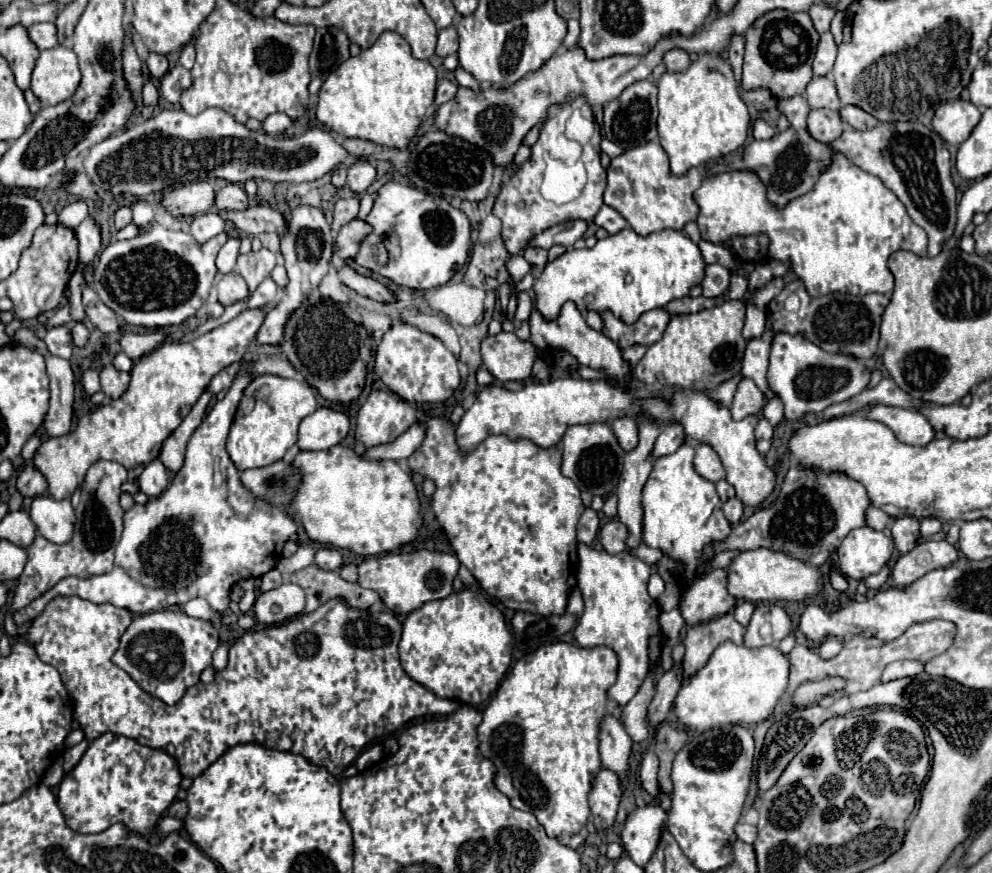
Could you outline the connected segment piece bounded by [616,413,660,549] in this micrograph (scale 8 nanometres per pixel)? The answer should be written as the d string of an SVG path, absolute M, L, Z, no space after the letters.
M644 413L636 415L636 423L638 423L638 431L640 431L640 435L638 435L640 441L638 441L638 445L632 451L628 451L624 455L624 471L620 475L620 483L618 483L618 491L616 491L616 495L618 495L618 519L628 527L628 533L630 533L630 537L628 537L628 549L638 547L640 541L642 541L640 491L642 491L642 487L644 487L650 471L652 471L652 463L654 463L652 447L654 447L656 437L660 435L660 425L656 421L652 421L648 415L644 415Z

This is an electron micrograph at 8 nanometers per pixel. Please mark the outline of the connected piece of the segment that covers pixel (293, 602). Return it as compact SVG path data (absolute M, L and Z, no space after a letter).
M284 583L264 591L254 603L254 617L264 625L280 625L304 611L304 591L296 583Z

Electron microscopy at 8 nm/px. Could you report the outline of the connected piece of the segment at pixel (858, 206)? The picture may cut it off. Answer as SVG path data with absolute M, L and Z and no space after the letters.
M836 153L830 167L820 173L814 191L790 201L784 209L778 209L766 201L766 189L760 183L758 175L752 171L734 171L704 179L702 187L694 193L694 199L700 207L696 223L700 227L702 239L724 243L734 235L766 233L770 237L770 257L792 265L792 271L804 281L812 297L822 297L828 293L888 293L894 287L894 277L886 265L890 253L912 251L918 255L926 255L928 239L924 235L924 229L910 219L900 199L888 187L884 187L880 179L850 163L842 153Z

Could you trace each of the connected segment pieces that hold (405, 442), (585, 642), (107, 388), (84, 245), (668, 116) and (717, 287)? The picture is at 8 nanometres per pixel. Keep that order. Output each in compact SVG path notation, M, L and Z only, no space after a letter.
M414 423L404 435L400 435L392 443L376 445L376 447L368 449L364 455L368 459L378 459L378 461L380 459L392 459L392 461L408 459L422 445L424 435L426 435L426 425L424 423Z
M578 543L578 589L584 599L584 613L576 623L574 637L580 647L610 647L618 655L618 679L608 689L608 699L624 707L640 689L648 669L648 641L660 633L658 617L660 607L648 595L648 577L652 569L638 557L622 551L620 555L610 555L606 551L596 551L584 543Z
M112 363L104 365L100 371L100 385L108 399L118 399L126 391L128 381L130 381L130 373L118 371Z
M86 217L80 227L76 227L76 237L80 241L80 263L84 267L88 267L96 255L100 253L100 245L102 245L102 239L100 239L100 225L94 221L94 217Z
M702 53L686 71L664 73L658 81L658 137L660 145L670 157L670 169L674 175L684 175L690 167L706 165L708 161L718 161L740 149L748 137L750 113L740 97L738 83L732 75L732 67L714 53Z
M718 263L706 265L704 279L702 279L702 289L704 297L720 297L730 283L730 271Z

